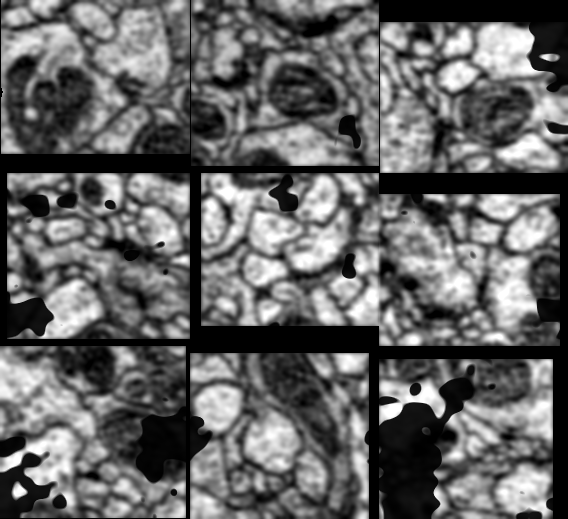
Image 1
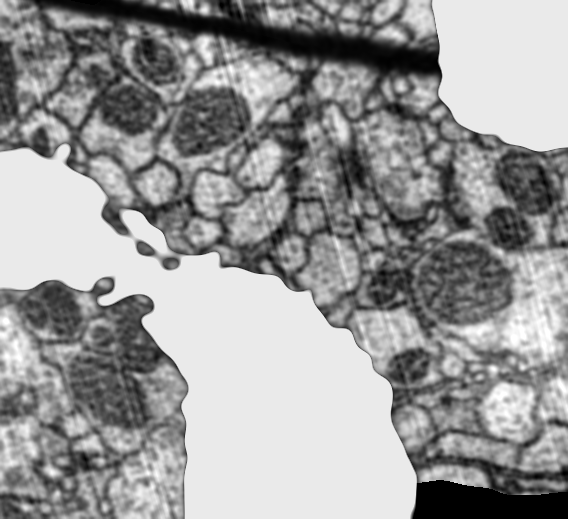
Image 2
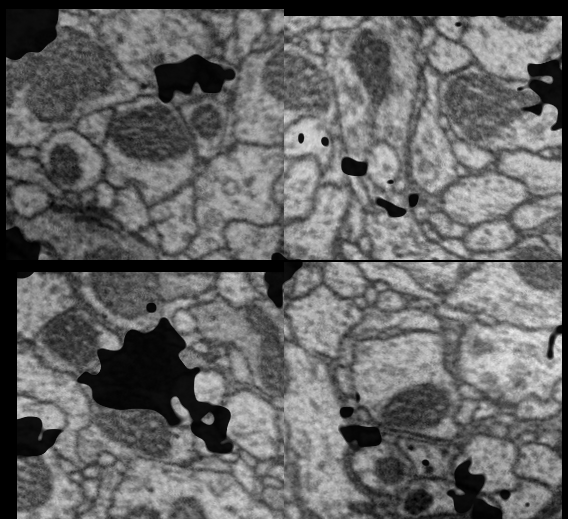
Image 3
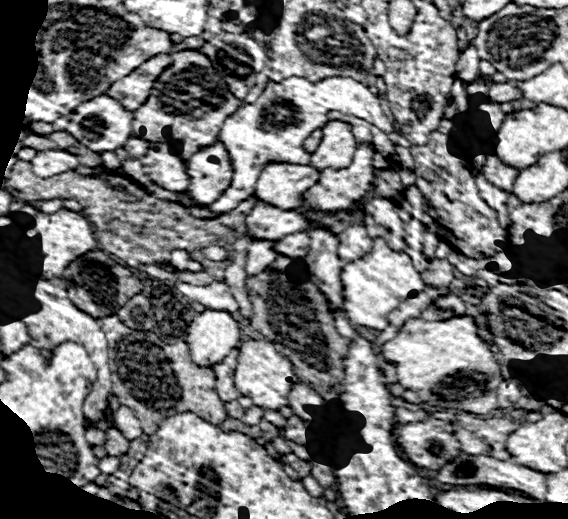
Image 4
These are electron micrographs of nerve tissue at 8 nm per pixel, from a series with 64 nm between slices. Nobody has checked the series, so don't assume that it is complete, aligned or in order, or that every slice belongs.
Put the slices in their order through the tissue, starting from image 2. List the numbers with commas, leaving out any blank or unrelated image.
2, 1, 4, 3

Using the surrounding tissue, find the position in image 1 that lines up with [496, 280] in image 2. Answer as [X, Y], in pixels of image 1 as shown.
[516, 372]

